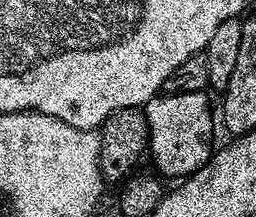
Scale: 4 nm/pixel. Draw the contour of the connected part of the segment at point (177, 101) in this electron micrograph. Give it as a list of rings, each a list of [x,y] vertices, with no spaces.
[[[159,92],[146,103],[144,109],[150,137],[148,158],[154,161],[159,175],[167,174],[168,177],[174,178],[173,180],[181,180],[196,173],[210,159],[212,147],[215,145],[216,114],[215,111],[214,114],[210,111],[210,102],[206,97],[203,92]]]

